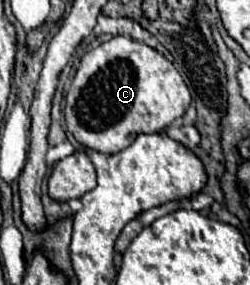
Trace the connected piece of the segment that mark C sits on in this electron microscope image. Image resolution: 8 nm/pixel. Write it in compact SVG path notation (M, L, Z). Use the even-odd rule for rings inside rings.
M113 37L81 57L65 105L65 121L73 137L99 153L123 151L137 133L159 133L181 117L191 95L171 61L131 37Z

